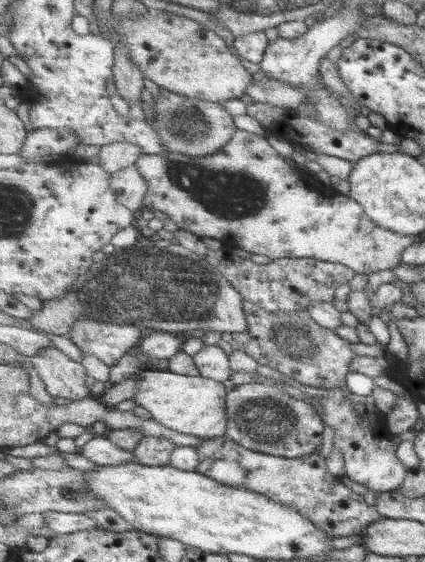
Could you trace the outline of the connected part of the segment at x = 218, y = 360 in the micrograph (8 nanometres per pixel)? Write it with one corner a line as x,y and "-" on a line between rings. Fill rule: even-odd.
205,345
202,351
194,356
203,377
223,382
235,375
230,367
230,355
222,347

